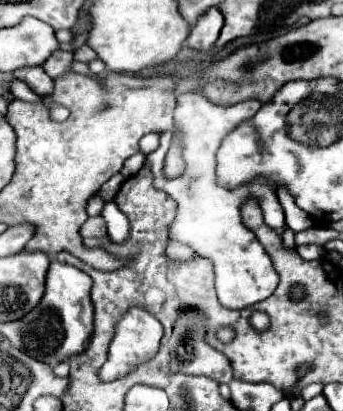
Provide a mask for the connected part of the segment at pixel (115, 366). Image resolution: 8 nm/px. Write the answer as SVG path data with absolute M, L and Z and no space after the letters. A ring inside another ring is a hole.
M131 308L121 318L121 322L117 324L115 338L113 338L113 342L109 346L107 362L99 370L99 378L103 382L111 382L111 380L123 378L127 372L135 370L141 362L151 360L157 354L157 350L159 350L161 338L163 338L163 326L161 326L161 322L155 316L151 316L147 310L143 310L143 308Z

